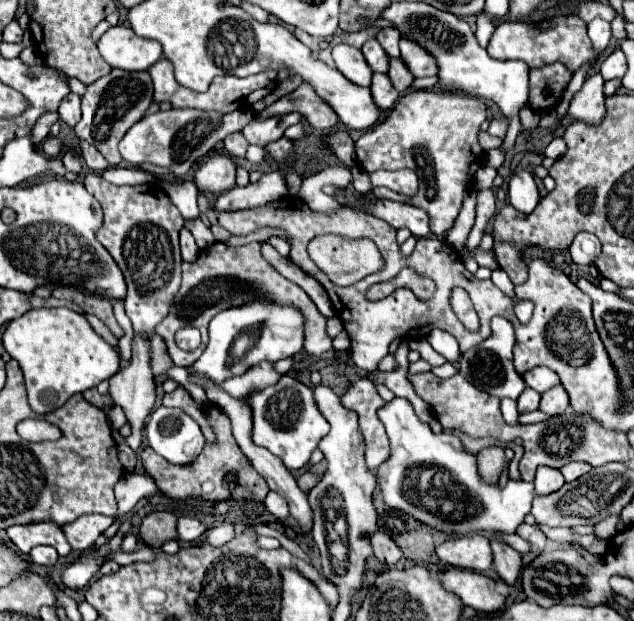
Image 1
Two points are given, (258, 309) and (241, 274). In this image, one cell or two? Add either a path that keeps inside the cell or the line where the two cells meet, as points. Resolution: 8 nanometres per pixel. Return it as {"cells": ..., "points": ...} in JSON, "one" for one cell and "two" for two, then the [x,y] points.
{"cells":"two","points":[[217,315],[221,310],[246,304],[248,301],[258,299],[258,297],[272,300],[280,305],[293,305],[298,308]]}

